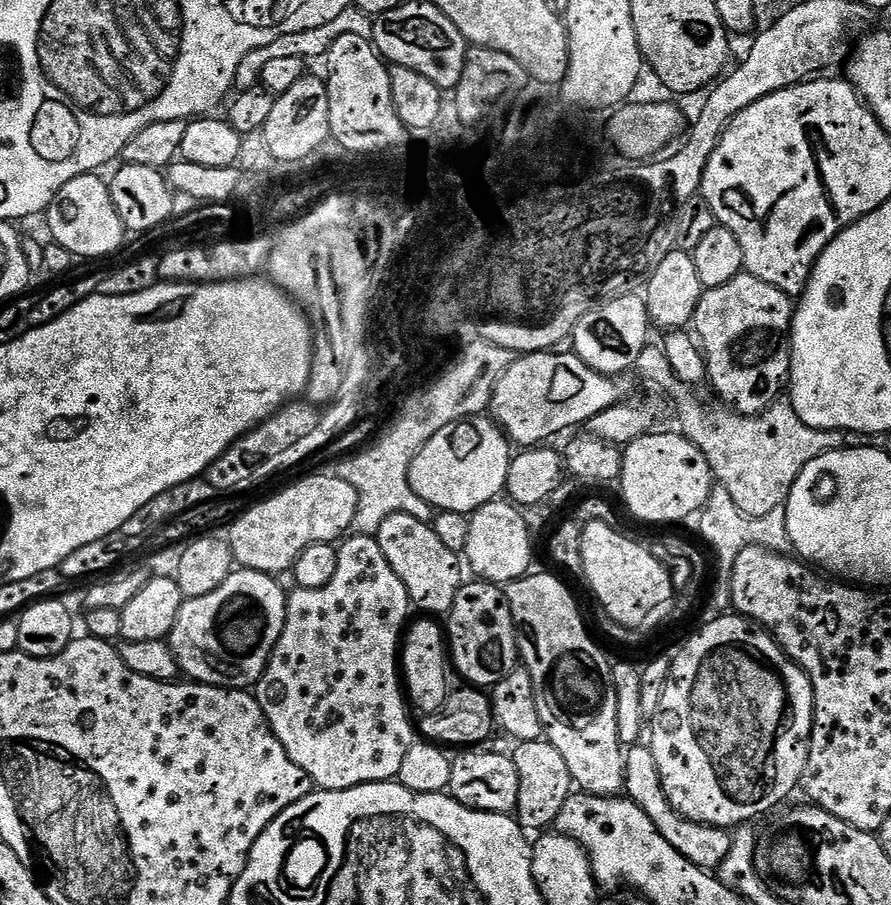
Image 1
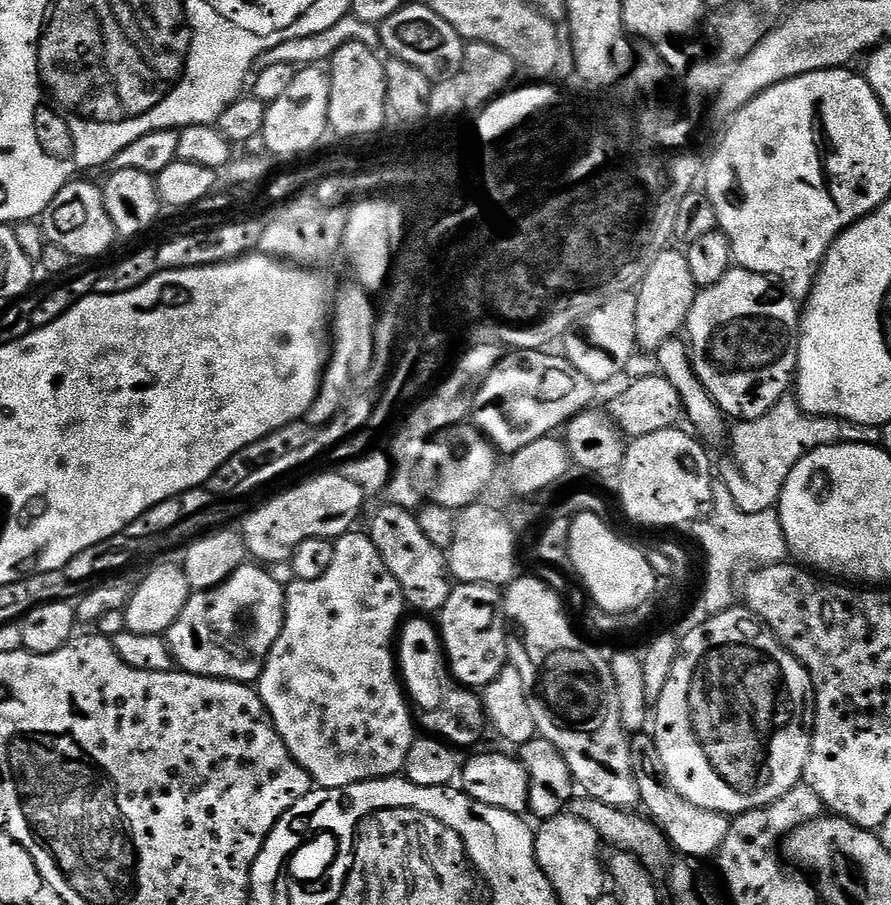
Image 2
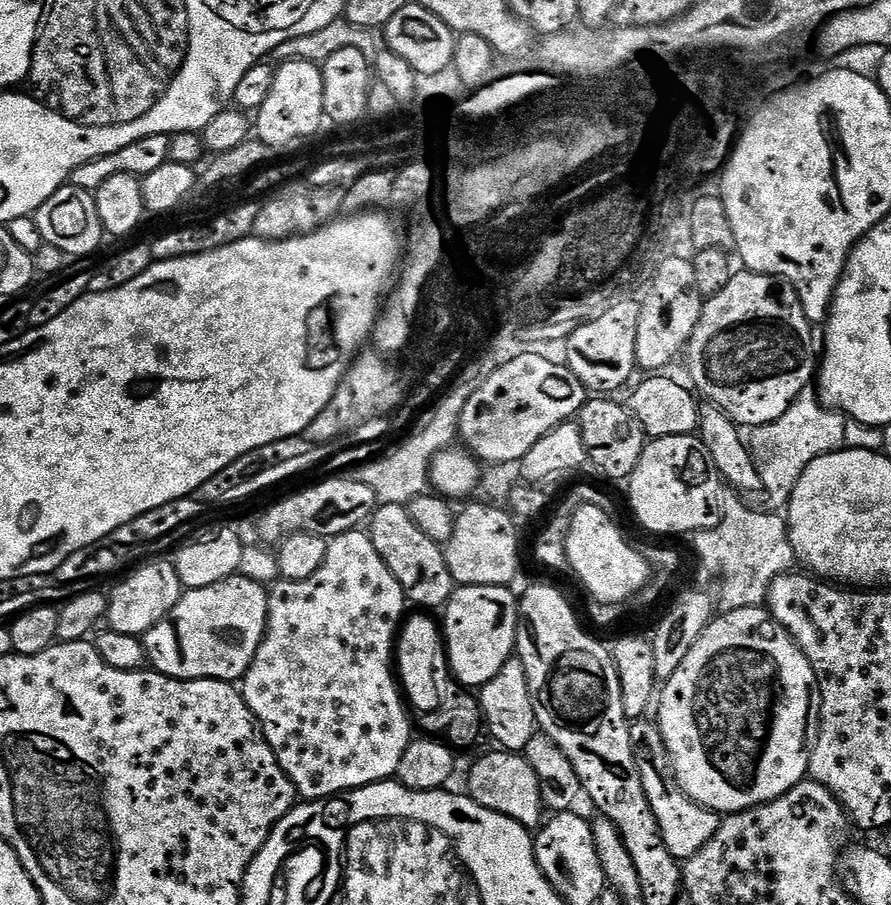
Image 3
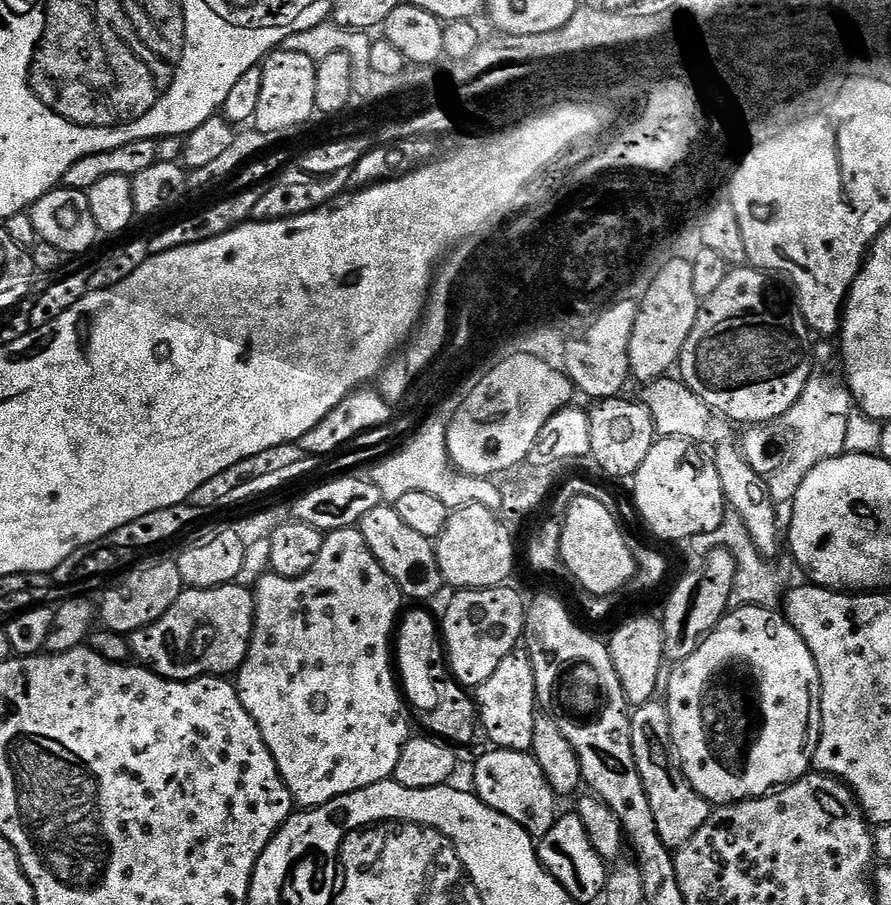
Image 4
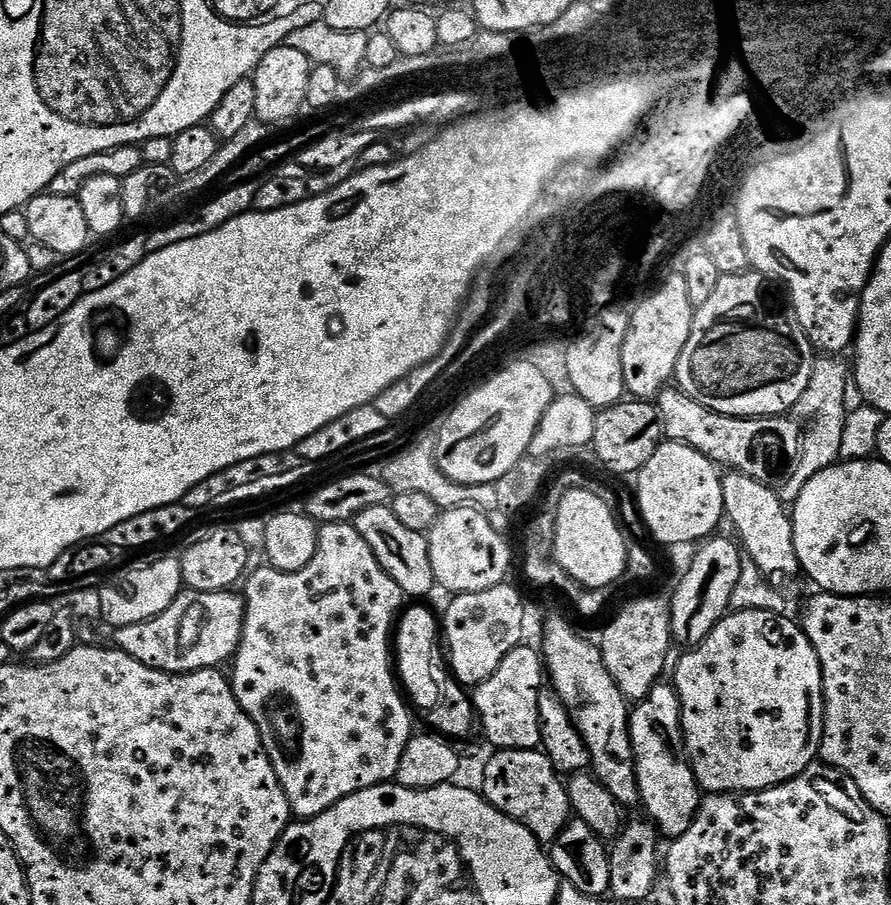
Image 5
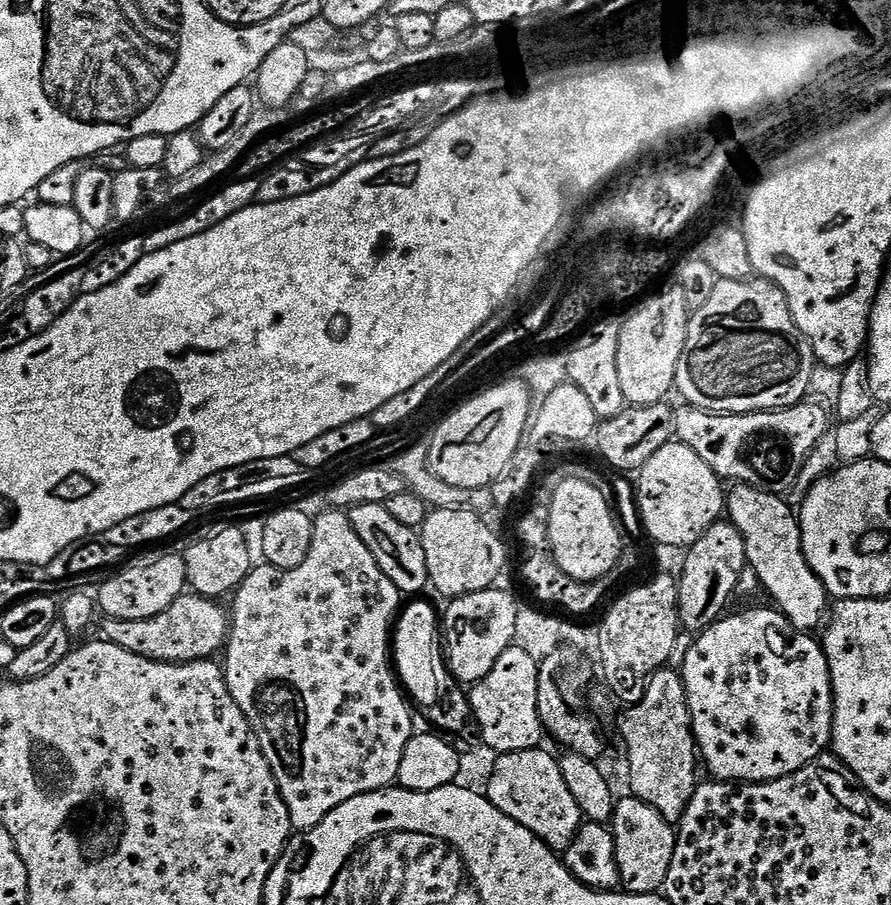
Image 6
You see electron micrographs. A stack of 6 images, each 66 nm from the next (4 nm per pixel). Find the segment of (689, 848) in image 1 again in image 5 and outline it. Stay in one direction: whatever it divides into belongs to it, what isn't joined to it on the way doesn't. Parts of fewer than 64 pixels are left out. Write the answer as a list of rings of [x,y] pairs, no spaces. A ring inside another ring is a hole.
[[[671,683],[655,684],[648,697],[631,709],[628,733],[636,759],[640,804],[648,811],[647,819],[656,825],[661,837],[669,841],[677,840],[696,821],[702,789],[696,782],[691,763],[681,752],[684,748],[684,731],[680,725],[680,699]]]

